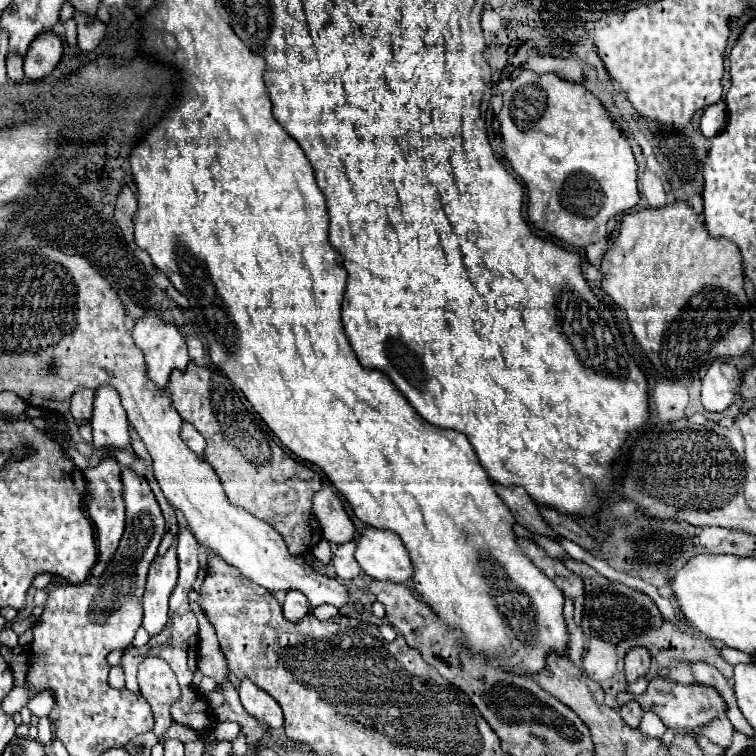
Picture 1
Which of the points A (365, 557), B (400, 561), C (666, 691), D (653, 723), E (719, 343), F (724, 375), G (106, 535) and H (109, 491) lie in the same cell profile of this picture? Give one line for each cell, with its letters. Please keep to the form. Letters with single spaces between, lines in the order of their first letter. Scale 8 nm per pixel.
A B
C
D
E
F
G H

